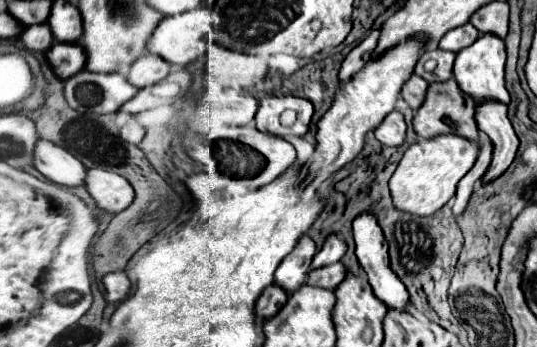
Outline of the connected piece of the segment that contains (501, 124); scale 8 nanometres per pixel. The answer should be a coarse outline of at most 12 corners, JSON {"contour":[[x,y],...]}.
{"contour":[[497,101],[477,105],[475,119],[495,145],[481,179],[495,181],[515,159],[519,139]]}

